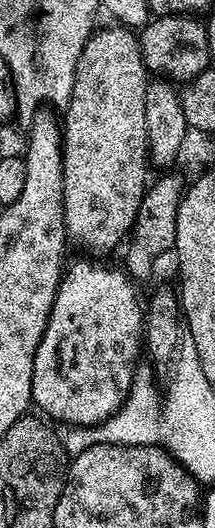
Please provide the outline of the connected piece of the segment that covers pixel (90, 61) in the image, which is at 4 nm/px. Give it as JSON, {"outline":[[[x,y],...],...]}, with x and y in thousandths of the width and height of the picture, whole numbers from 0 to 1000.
{"outline":[[[512,47],[530,51],[493,51],[470,59],[470,55],[442,57],[433,64],[423,64],[414,78],[391,85],[391,93],[372,100],[372,116],[353,116],[353,146],[335,153],[335,180],[326,189],[307,193],[298,205],[298,216],[307,216],[307,225],[298,218],[298,239],[284,242],[288,246],[288,341],[298,343],[298,358],[288,360],[288,386],[298,388],[298,419],[307,420],[307,451],[321,455],[330,462],[367,460],[372,466],[386,468],[386,477],[400,479],[456,479],[437,475],[512,475],[530,466],[544,464],[549,458],[581,455],[591,447],[600,447],[623,420],[633,419],[633,411],[642,409],[642,398],[651,396],[651,388],[660,386],[660,371],[679,367],[688,360],[688,345],[679,347],[679,316],[688,318],[688,280],[679,275],[679,239],[670,237],[670,184],[679,182],[679,161],[688,155],[688,136],[679,125],[670,123],[670,116],[660,114],[660,93],[647,81],[647,68],[628,64],[619,57],[600,51],[577,51],[563,47]]]}

